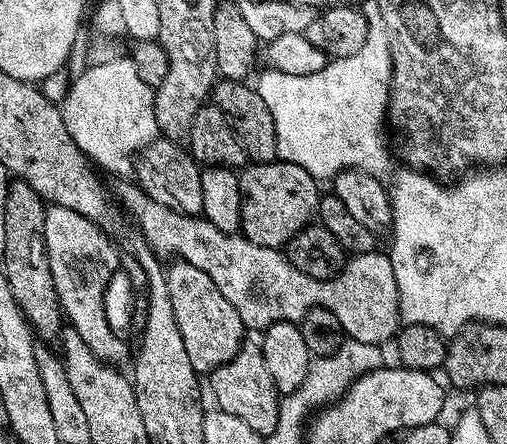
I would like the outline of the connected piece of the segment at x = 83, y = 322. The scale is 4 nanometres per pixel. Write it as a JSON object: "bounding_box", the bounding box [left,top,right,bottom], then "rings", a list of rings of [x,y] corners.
{"bounding_box":[44,205,128,362],"rings":[[[51,205],[44,223],[46,250],[50,258],[50,274],[54,274],[54,286],[58,290],[60,306],[64,309],[67,323],[86,341],[86,346],[105,362],[117,362],[127,354],[128,348],[121,337],[116,336],[103,316],[103,294],[106,281],[104,252],[92,249],[94,226],[90,218],[82,218],[78,210],[66,206]]]}

